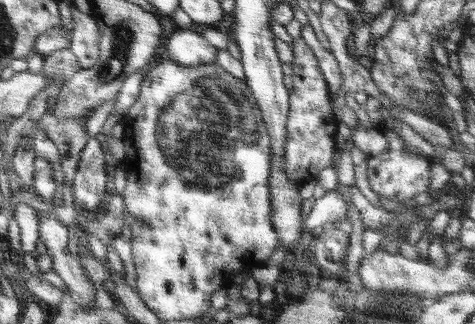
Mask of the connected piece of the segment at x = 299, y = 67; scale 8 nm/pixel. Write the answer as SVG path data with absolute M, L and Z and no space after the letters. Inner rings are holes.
M299 37L293 42L292 52L294 53L293 67L293 91L290 92L289 113L287 124L285 127L285 145L283 145L283 163L284 174L286 180L291 185L300 185L307 182L316 182L318 173L331 166L332 154L336 150L336 134L337 126L340 120L336 117L331 107L330 92L328 90L327 82L325 82L324 75L319 68L312 50L309 48L309 41Z

